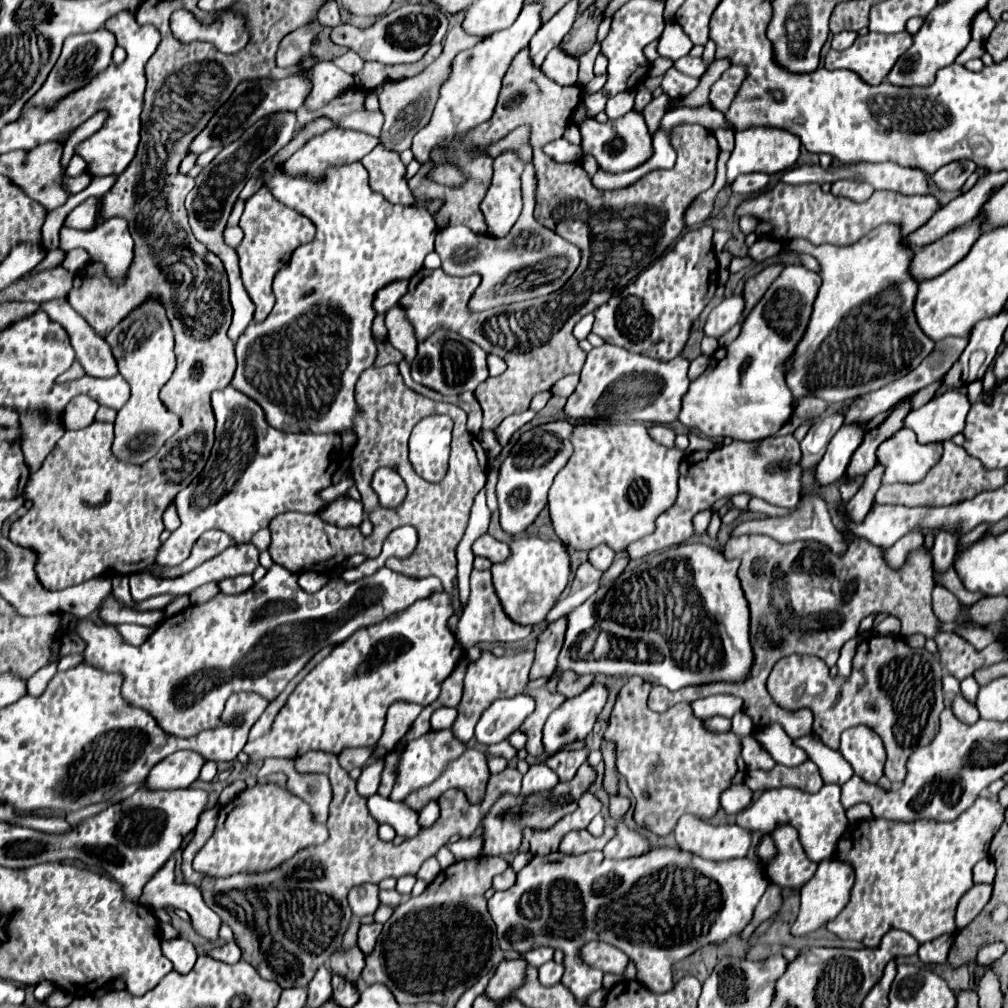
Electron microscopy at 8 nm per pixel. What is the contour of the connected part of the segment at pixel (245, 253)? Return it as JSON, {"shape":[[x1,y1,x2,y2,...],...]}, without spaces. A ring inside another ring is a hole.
{"shape":[[266,185,260,187,256,195,252,195,246,201,240,227,244,231,244,239,238,245,236,253,240,257,240,271,242,281,256,305,256,317,254,321,264,321,272,307,274,307,274,295,272,295,272,279,280,267,284,267,290,261,290,255,296,247,310,243,316,235,316,227,308,217,298,215,294,209,284,207,284,203,276,201]]}

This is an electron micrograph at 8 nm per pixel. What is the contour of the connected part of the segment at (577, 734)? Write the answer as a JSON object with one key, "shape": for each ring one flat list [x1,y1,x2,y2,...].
{"shape":[[592,683,578,697,566,699,544,725,544,751,548,755,554,755,566,743,586,739,604,703,606,689,600,683]]}

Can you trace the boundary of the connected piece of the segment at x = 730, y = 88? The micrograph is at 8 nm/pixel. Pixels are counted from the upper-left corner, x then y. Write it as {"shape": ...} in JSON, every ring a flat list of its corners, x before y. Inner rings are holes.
{"shape":[[730,67,728,71,724,71,720,75,720,79,712,85,712,91,710,91,710,105,722,113,728,111,740,83,744,81,746,77,746,71,742,67]]}

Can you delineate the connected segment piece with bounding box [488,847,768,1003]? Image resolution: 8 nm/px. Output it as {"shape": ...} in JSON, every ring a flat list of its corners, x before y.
{"shape":[[656,847,632,859,606,859,602,851,588,851,580,855,564,855,560,851,550,855,536,855,518,873,518,881,506,889,496,891,488,899,488,911,496,923,496,934,502,950,514,949,524,955,536,947,562,949,564,953,564,987,580,1003,582,997,592,995,602,987,602,971,580,963,578,939,600,939,620,951,624,951,636,965,636,979,652,993,666,993,674,987,672,967,688,957,688,951,698,951,700,945,718,945,732,935,740,935,748,923,752,923,754,909,768,885,764,871,756,869,756,863,748,859,708,861,694,853]]}

